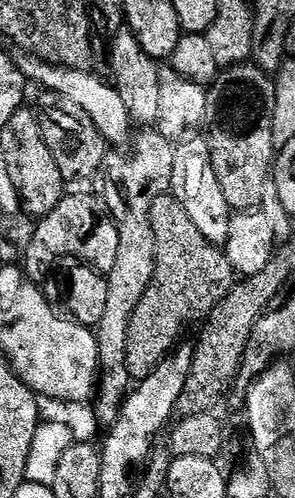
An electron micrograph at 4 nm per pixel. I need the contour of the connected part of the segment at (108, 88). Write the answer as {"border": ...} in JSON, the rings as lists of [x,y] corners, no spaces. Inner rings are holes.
{"border":[[[35,57],[21,58],[19,64],[20,71],[29,84],[37,83],[38,86],[45,87],[46,90],[53,91],[56,95],[65,95],[73,103],[73,105],[71,104],[73,108],[81,107],[81,109],[76,109],[83,112],[87,122],[96,126],[105,144],[112,145],[112,143],[124,142],[127,144],[129,142],[128,127],[130,128],[130,120],[128,110],[126,105],[122,105],[122,97],[116,92],[116,88],[111,82],[105,81],[103,83],[98,76],[87,75],[89,72],[84,69],[54,67],[51,63],[46,63],[44,60]]]}

